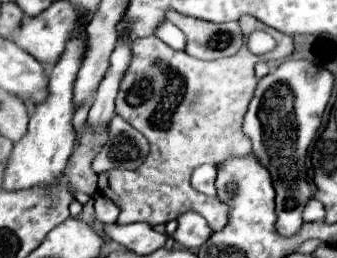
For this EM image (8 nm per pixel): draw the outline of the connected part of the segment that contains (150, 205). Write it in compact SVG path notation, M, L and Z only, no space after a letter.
M155 36L133 40L131 48L133 48L133 60L131 60L131 68L127 70L119 86L115 112L123 116L127 122L131 122L131 126L137 128L149 140L151 154L137 170L107 172L105 174L107 186L103 186L103 194L121 208L121 216L117 218L119 224L145 222L145 224L157 226L157 224L175 220L179 214L187 210L193 210L201 214L213 230L221 230L227 224L227 206L219 202L217 198L197 192L191 186L191 174L201 164L221 164L229 156L245 156L251 152L251 140L247 140L247 136L243 134L243 118L257 84L253 66L259 60L265 60L265 56L255 56L249 50L239 50L231 58L203 62L187 56L185 52L177 52L169 48Z

